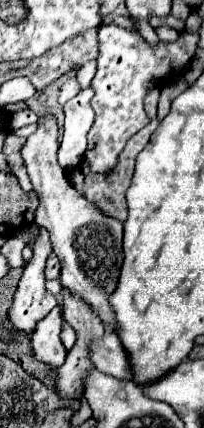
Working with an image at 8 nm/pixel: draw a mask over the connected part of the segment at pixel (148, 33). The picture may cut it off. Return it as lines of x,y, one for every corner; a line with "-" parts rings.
135,20
135,22
139,22
139,34
149,42
149,44
159,44
159,40
155,40
155,30
149,26
149,22
147,20

